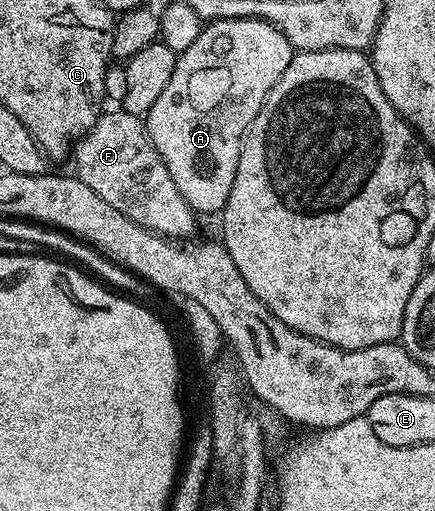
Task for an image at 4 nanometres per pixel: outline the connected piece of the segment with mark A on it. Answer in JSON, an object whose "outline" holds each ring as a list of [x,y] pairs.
{"outline":[[[217,18],[208,21],[193,44],[177,54],[173,74],[169,76],[169,82],[165,84],[165,88],[161,88],[161,96],[157,96],[157,100],[153,100],[153,106],[145,115],[145,125],[153,148],[161,156],[165,168],[169,168],[169,176],[173,176],[173,184],[177,184],[177,192],[181,192],[181,196],[190,204],[196,215],[218,215],[225,208],[225,204],[229,200],[229,192],[233,192],[233,176],[237,176],[237,160],[241,156],[243,138],[247,134],[247,129],[253,124],[257,112],[261,112],[261,104],[265,104],[273,84],[277,84],[277,80],[281,80],[285,68],[289,68],[292,57],[291,42],[277,29],[274,22],[266,22],[263,18]]]}

